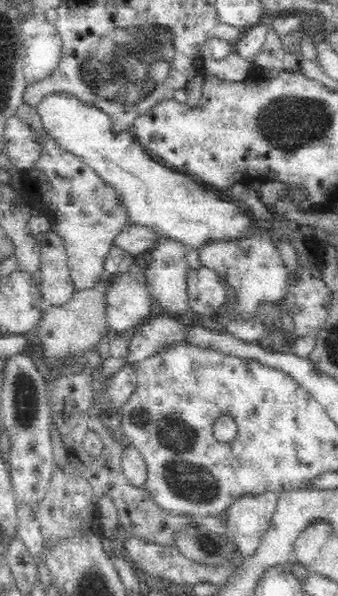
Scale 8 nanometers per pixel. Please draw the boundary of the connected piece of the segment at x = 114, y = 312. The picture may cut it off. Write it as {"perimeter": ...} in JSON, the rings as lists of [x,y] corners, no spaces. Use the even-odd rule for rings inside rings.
{"perimeter":[[[143,273],[121,276],[110,290],[110,316],[113,334],[129,334],[145,325],[151,314],[151,293]]]}

